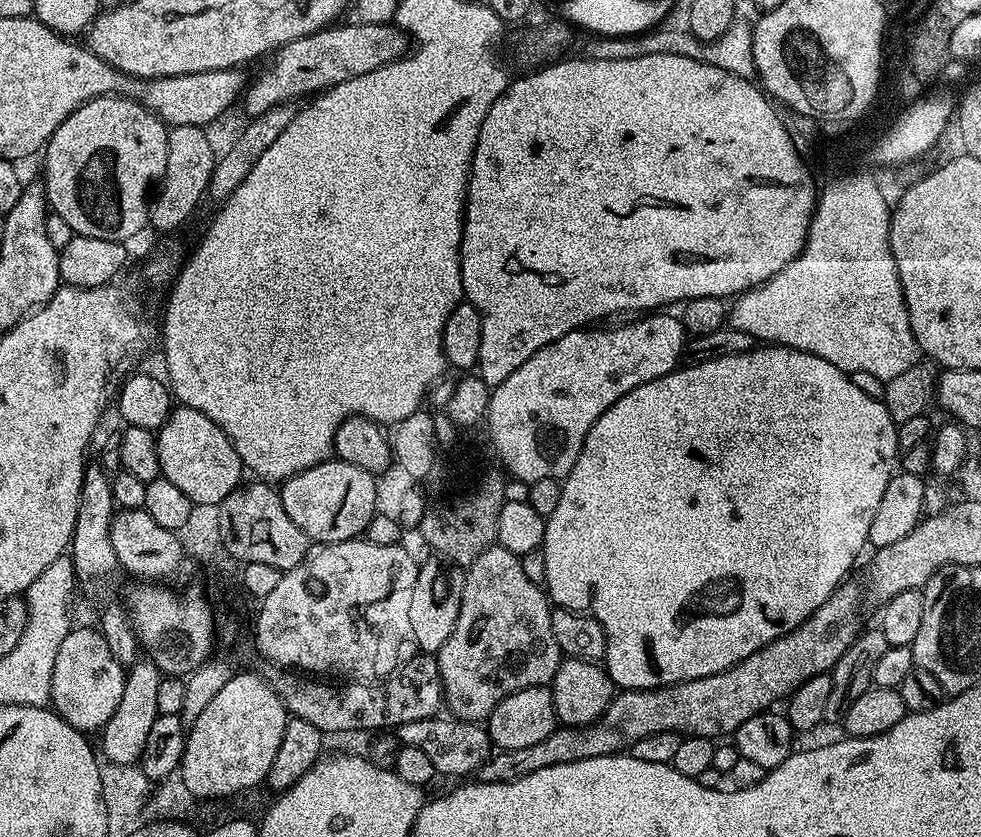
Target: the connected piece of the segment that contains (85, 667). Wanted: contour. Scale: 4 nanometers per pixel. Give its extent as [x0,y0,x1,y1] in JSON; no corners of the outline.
[50,627,126,734]

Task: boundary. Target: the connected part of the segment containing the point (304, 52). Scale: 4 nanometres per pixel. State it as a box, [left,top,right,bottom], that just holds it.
[242,22,409,117]

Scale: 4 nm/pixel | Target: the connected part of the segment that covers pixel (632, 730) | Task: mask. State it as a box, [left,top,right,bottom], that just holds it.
[478,582,862,784]

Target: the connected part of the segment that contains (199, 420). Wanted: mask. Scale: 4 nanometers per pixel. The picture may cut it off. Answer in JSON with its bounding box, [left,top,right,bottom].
[156,406,246,506]

